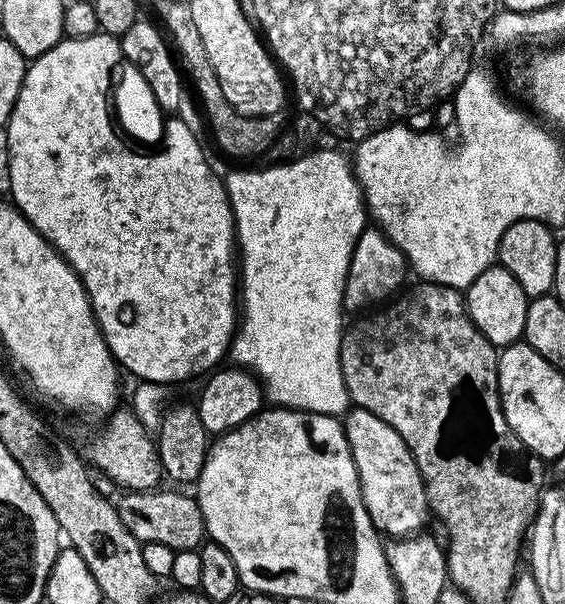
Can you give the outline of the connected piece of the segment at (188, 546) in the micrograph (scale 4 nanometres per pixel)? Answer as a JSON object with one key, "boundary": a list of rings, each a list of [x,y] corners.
{"boundary":[[[164,489],[156,490],[132,490],[122,494],[120,500],[116,500],[117,514],[123,521],[123,525],[127,527],[138,542],[145,544],[147,542],[157,542],[166,544],[175,551],[197,549],[206,538],[205,520],[202,517],[202,512],[199,511],[197,500],[194,496],[183,494],[186,492],[178,491],[163,491]]]}

